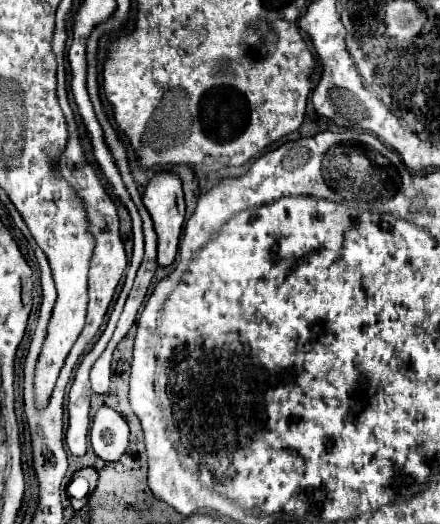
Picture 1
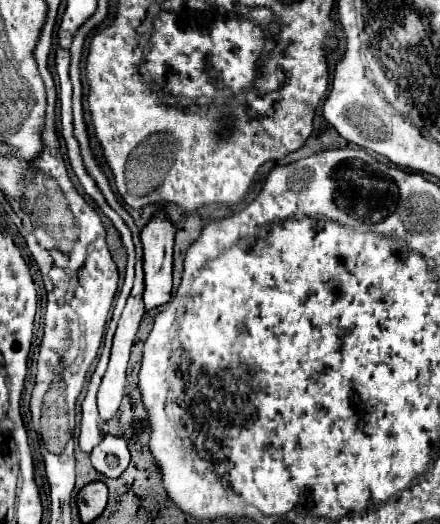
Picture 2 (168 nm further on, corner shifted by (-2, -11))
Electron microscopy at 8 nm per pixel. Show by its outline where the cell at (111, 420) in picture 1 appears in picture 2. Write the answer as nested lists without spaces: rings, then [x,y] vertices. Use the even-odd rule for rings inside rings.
[[[105,434],[103,440],[91,452],[91,464],[95,470],[109,478],[117,478],[129,466],[129,448],[123,436]]]

